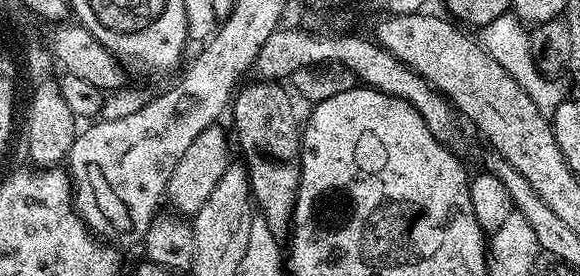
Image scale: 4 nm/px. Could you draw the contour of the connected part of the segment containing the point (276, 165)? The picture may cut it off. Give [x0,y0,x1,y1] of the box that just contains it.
[232,81,302,240]

